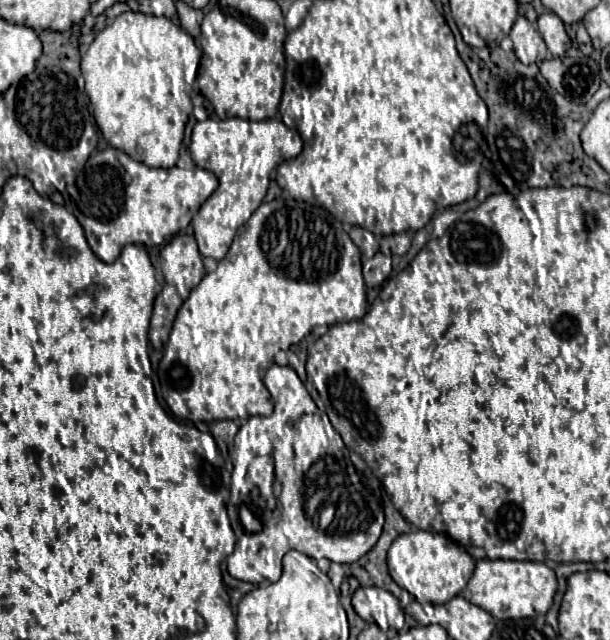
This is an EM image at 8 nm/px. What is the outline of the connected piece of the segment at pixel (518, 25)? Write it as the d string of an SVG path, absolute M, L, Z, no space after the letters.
M525 16L517 18L517 22L511 28L509 38L513 40L515 56L523 64L539 64L541 60L547 58L547 46L543 44L543 38Z

